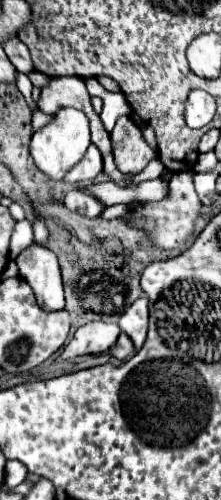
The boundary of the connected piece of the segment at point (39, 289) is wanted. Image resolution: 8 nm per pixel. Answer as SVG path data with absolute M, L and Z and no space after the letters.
M28 246L18 258L20 276L34 290L36 302L46 312L58 312L64 308L64 288L58 258L46 246Z

